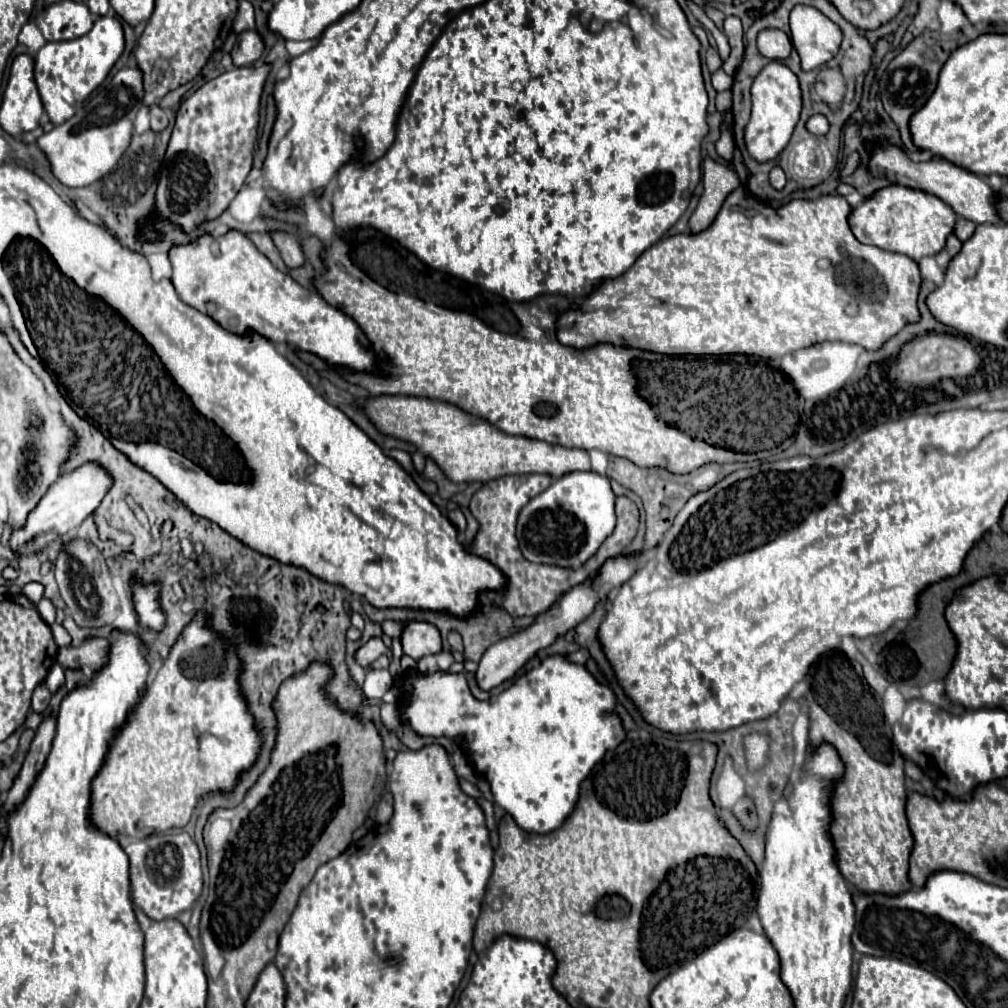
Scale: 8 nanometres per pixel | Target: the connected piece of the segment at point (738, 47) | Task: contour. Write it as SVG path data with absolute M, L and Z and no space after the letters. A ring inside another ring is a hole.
M727 17L725 23L723 23L723 33L731 45L731 55L727 59L727 67L725 73L727 75L733 75L735 73L735 67L741 63L743 59L743 27L741 27L741 19L739 17Z

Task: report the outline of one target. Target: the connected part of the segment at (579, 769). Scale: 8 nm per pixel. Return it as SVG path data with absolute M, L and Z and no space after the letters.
M551 655L543 659L539 667L527 671L511 687L493 695L489 701L477 701L471 695L463 673L413 673L405 677L405 681L413 685L413 691L409 699L403 697L401 719L407 721L419 735L461 735L475 771L489 781L493 801L503 807L527 833L551 833L561 827L579 801L581 783L589 777L605 753L621 745L627 735L621 717L615 711L617 695L609 687L601 685L585 665L577 665L565 655Z

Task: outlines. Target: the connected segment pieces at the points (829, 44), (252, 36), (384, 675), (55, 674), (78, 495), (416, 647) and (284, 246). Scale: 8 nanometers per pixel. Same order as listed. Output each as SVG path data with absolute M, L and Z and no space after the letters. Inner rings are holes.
M797 5L791 13L791 41L801 57L801 69L813 71L839 51L839 27L817 9Z
M251 29L251 31L243 31L237 37L231 57L237 67L247 67L247 65L253 65L261 57L261 53L263 53L263 41L257 35L257 31Z
M367 669L367 677L363 683L363 691L367 697L371 699L381 699L389 687L393 685L393 679L389 675L389 671L375 671L375 669Z
M57 661L53 667L51 667L51 671L49 671L49 675L47 675L47 679L45 679L45 683L47 683L47 687L49 687L49 691L57 691L59 689L59 685L63 683L63 679L65 679L65 675L63 675L63 667L61 667L61 663Z
M87 461L83 465L79 465L77 469L71 469L67 473L63 473L47 491L47 495L41 499L41 503L29 513L27 525L23 529L15 529L11 533L11 549L13 551L23 551L23 539L33 537L35 543L27 545L27 553L39 553L41 549L45 549L49 543L55 543L59 539L59 535L67 535L71 531L75 531L75 527L79 527L103 501L105 493L113 487L113 477L109 475L109 471L105 471L105 467L97 461Z
M407 623L401 643L403 653L413 659L421 659L425 655L437 655L443 649L439 631L429 623Z
M275 233L275 235L273 235L273 241L275 241L275 245L279 247L281 257L283 257L283 261L285 261L285 265L287 265L289 269L303 267L305 257L303 257L303 251L299 249L295 237L291 237L291 235L285 237L283 233Z

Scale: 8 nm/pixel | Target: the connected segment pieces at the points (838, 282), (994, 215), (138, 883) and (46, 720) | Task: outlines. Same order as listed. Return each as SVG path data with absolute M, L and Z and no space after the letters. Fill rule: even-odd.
M743 187L735 189L723 203L717 219L711 223L709 229L697 233L697 235L675 235L665 237L651 249L647 249L629 271L625 271L617 279L607 279L599 289L595 289L589 297L585 297L583 305L577 311L567 311L557 321L557 337L563 345L575 347L575 349L587 349L601 343L617 345L617 347L633 347L663 355L757 355L761 359L781 359L787 353L795 353L799 349L807 349L817 343L825 341L841 341L841 343L855 343L861 345L867 351L881 349L893 335L897 335L905 325L917 323L921 319L917 309L917 297L921 289L921 275L919 265L901 255L883 251L873 245L863 245L855 239L851 227L849 227L849 215L853 207L847 203L841 195L823 195L817 201L803 201L793 199L781 209L771 209L767 205L761 205L761 201L749 197ZM845 237L849 237L849 263L845 261Z
M879 145L871 153L869 171L875 177L887 177L893 183L931 193L931 195L943 199L947 205L951 205L957 215L961 215L977 225L979 223L1001 223L1001 217L997 211L997 203L1001 201L1001 193L995 191L991 185L987 185L977 175L973 175L967 169L957 167L945 159L931 159L925 163L913 163L901 149L891 147L891 145Z
M185 831L175 835L153 835L143 841L125 845L131 865L133 901L155 921L173 919L183 911L191 911L203 891L201 853L197 843Z
M45 715L37 733L35 733L35 739L31 743L27 759L23 763L23 769L21 769L19 777L15 779L15 785L11 787L11 791L7 795L5 809L13 809L13 805L19 805L21 797L25 797L29 785L33 783L33 777L39 773L41 765L45 763L45 757L49 755L53 735L55 735L55 715Z

